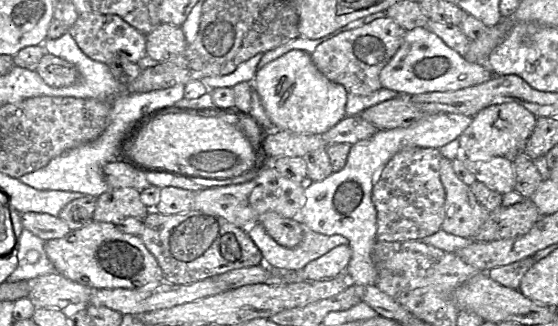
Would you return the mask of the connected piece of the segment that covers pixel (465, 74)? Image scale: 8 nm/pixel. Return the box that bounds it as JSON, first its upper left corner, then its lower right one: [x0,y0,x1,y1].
[379,27,493,95]

